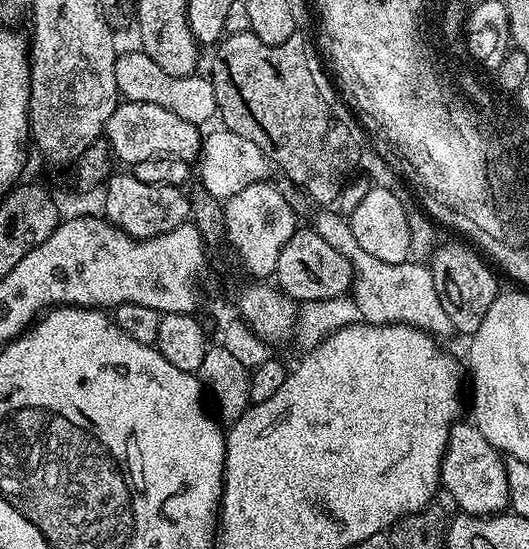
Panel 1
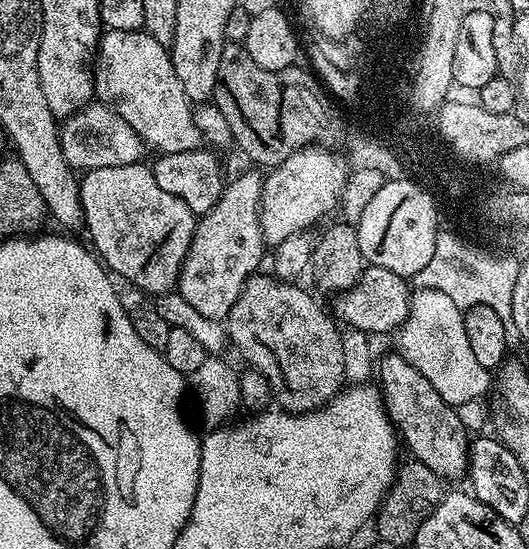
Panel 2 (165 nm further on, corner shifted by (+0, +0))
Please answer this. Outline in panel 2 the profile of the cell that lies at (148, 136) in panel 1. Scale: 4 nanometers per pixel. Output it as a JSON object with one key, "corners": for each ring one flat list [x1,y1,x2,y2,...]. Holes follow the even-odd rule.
{"corners":[[93,102,67,117,59,125,60,146,66,162,77,170,105,168,106,166,130,166,145,159,146,145,135,132,108,104]]}

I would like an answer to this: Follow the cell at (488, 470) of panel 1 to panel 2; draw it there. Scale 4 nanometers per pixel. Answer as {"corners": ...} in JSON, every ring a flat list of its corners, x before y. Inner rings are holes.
{"corners":[[399,351,381,355,378,363,378,387,384,398,388,418,398,429,399,439,412,451,411,455,422,466,430,466,434,474,445,482,465,479,468,470,468,446,470,433,458,418,455,407,448,404,430,386,426,378]]}

